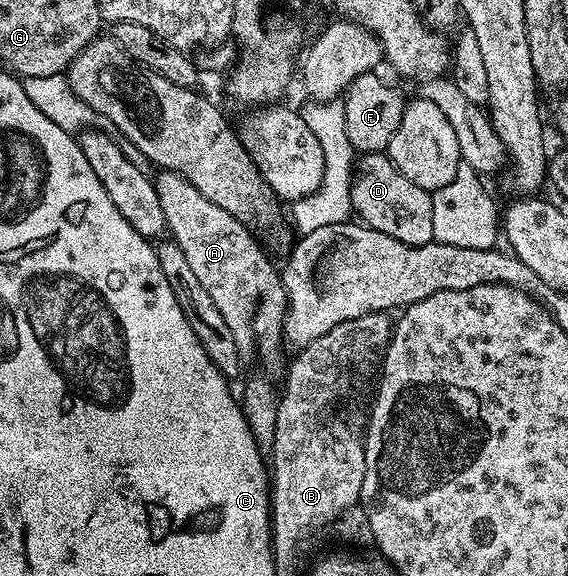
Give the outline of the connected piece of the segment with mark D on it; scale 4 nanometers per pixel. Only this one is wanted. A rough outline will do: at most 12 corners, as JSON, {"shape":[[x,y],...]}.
{"shape":[[386,152],[354,166],[351,207],[406,245],[435,240],[431,193]]}

